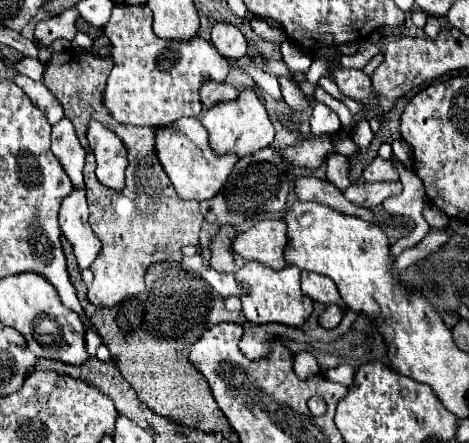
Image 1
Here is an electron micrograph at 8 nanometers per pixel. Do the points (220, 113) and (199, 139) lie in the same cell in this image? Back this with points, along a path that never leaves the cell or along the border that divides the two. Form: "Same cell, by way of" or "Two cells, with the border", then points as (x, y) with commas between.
Two cells, with the border (200, 120), (201, 124), (203, 124), (203, 126), (206, 128), (206, 131), (209, 133), (209, 144), (217, 154), (235, 153), (238, 154), (240, 157)

